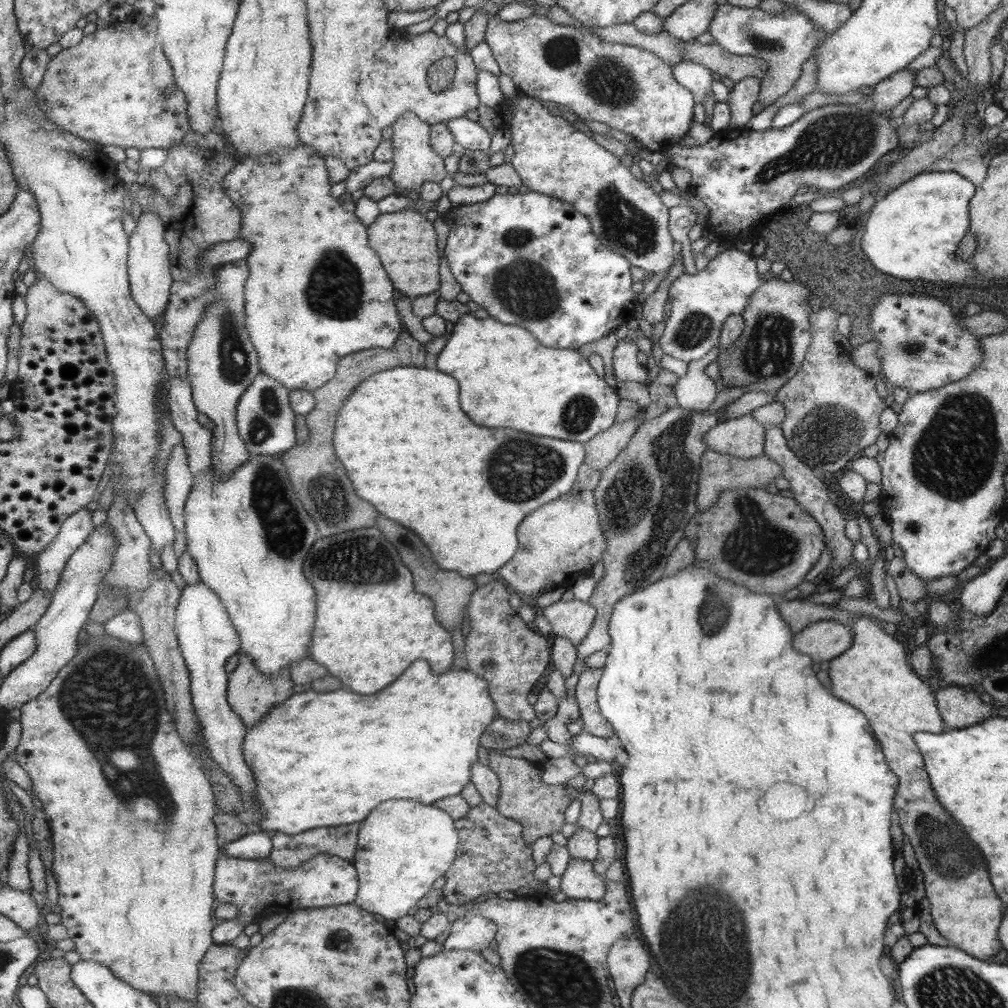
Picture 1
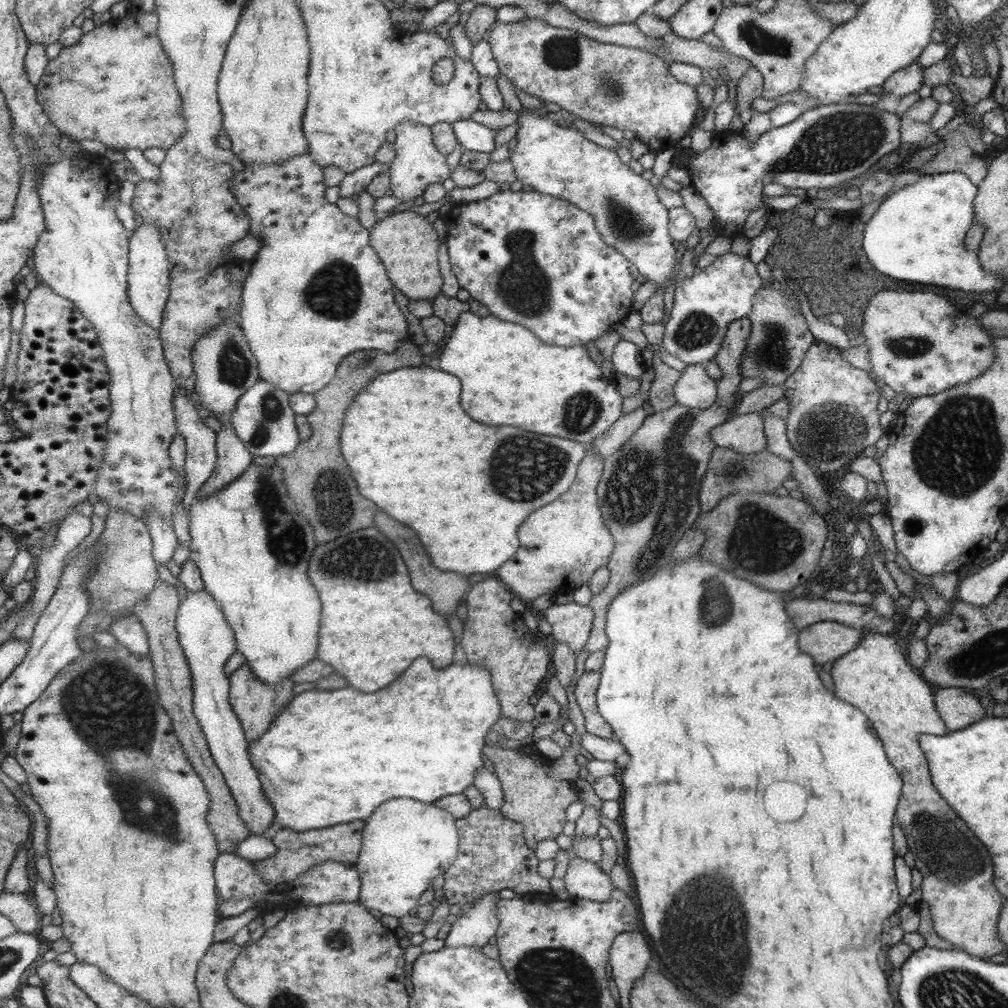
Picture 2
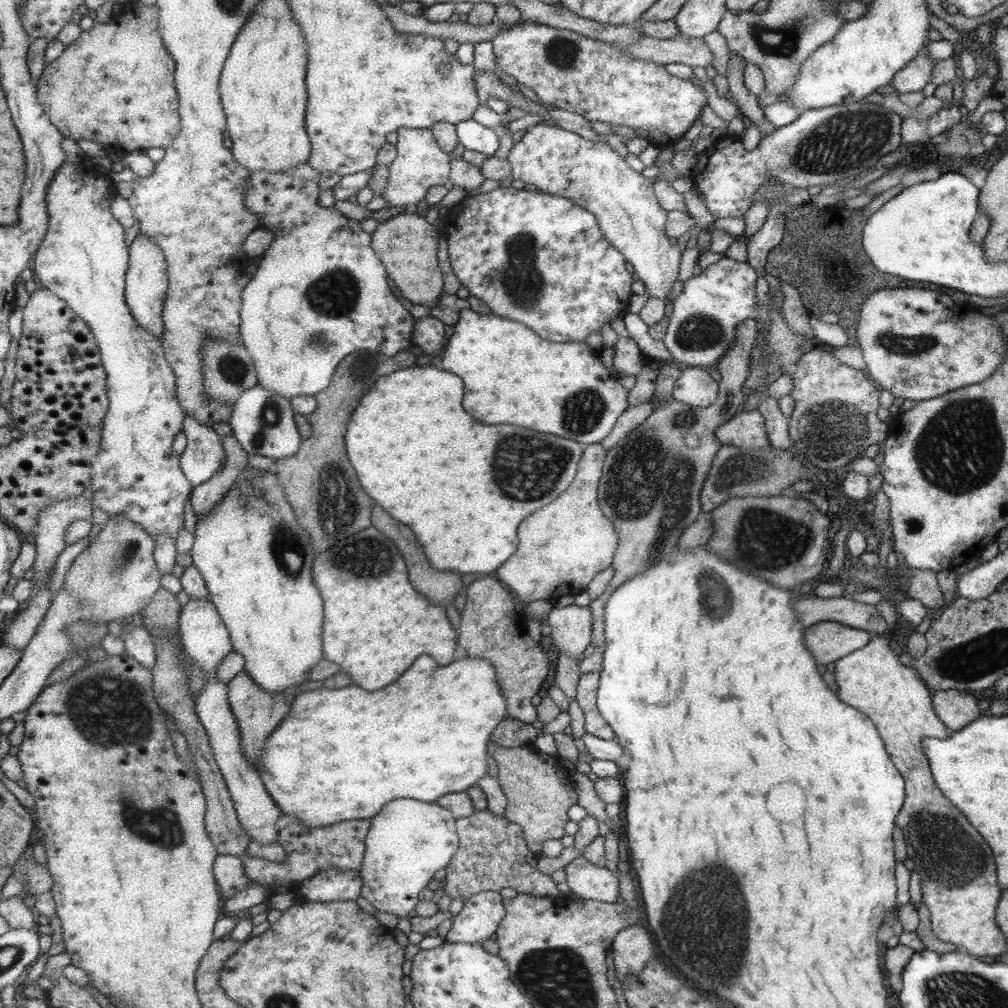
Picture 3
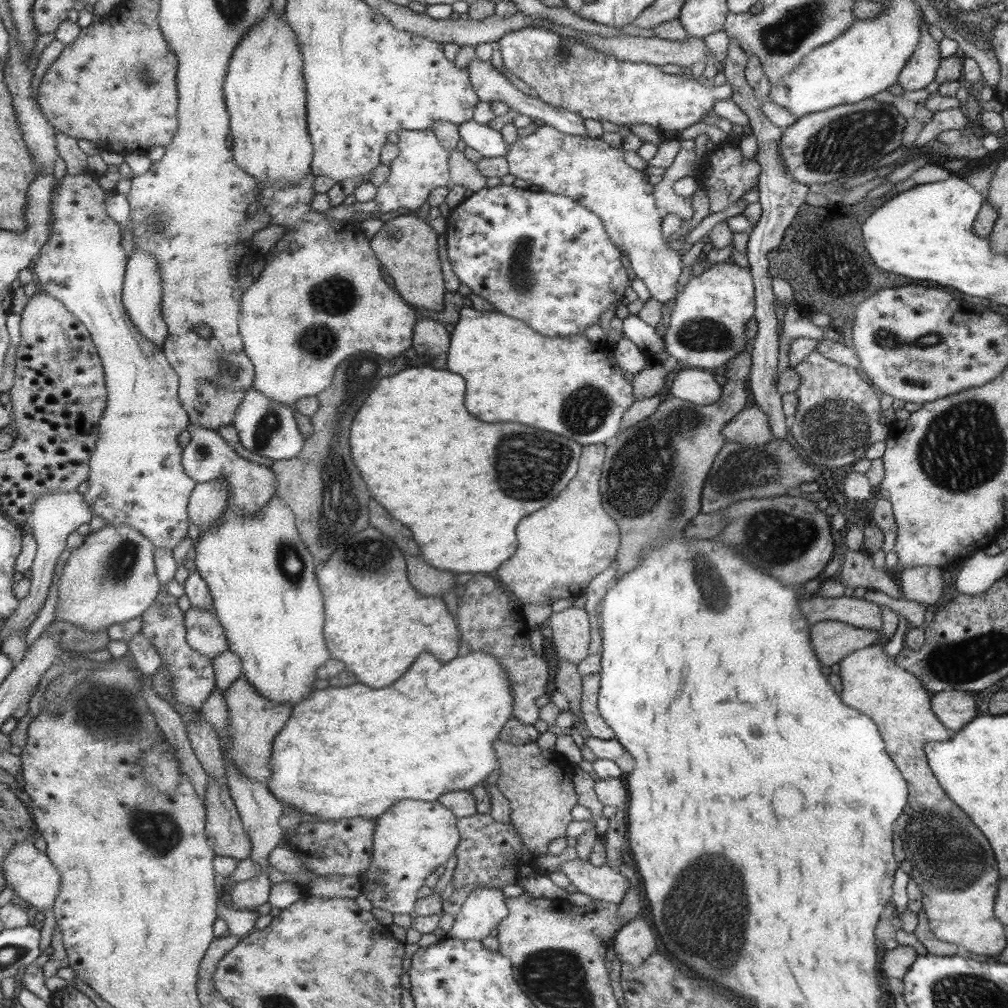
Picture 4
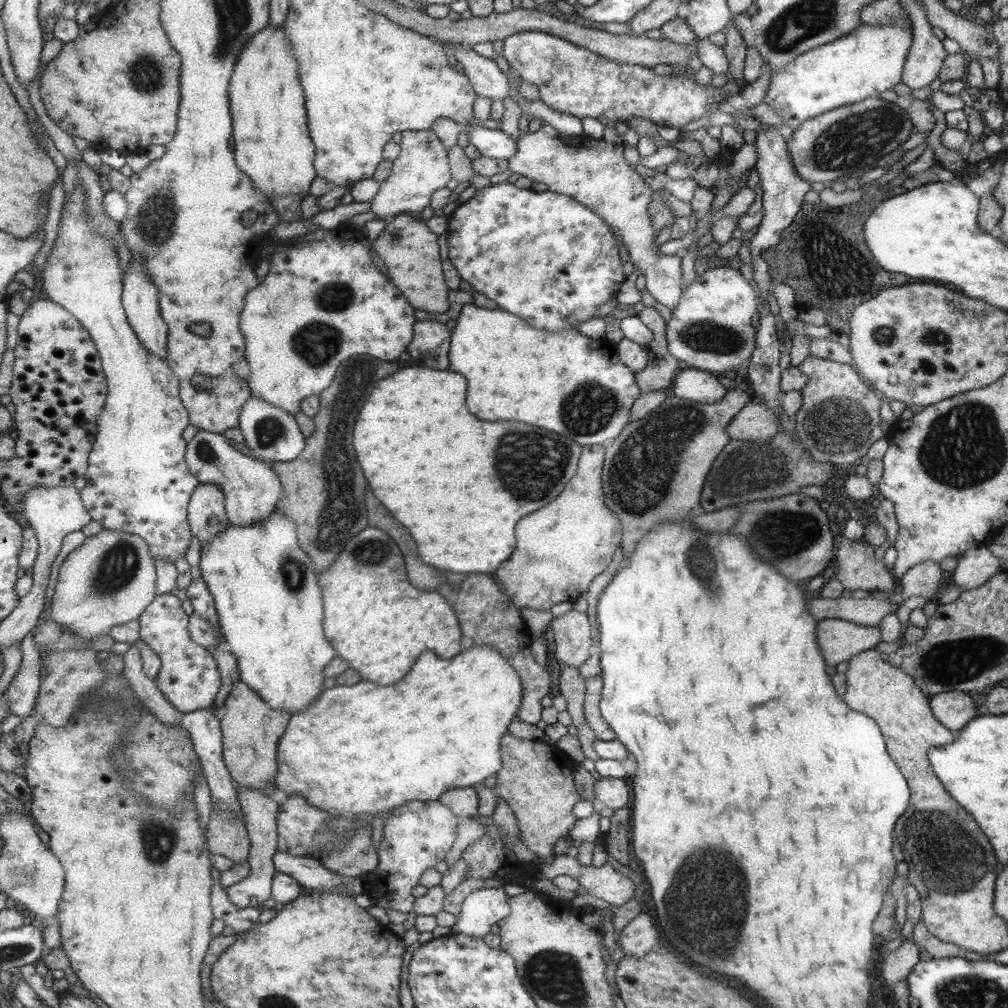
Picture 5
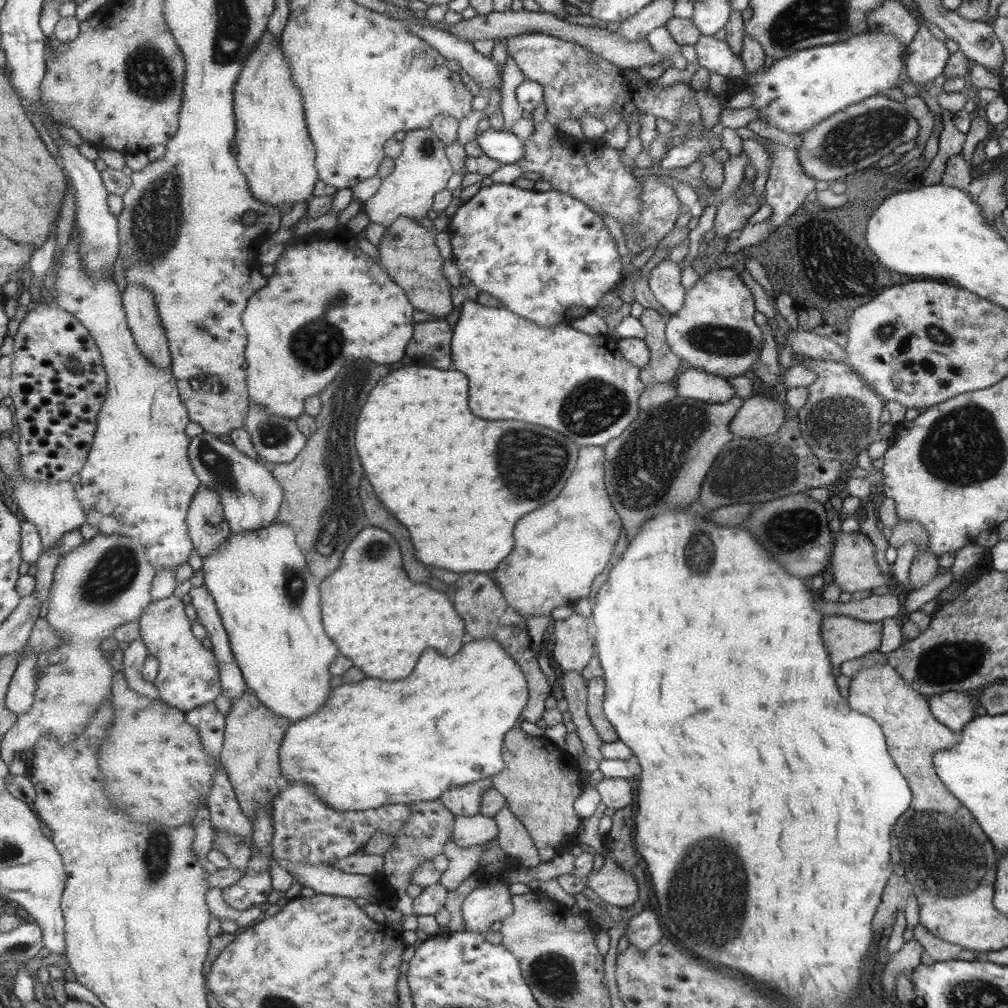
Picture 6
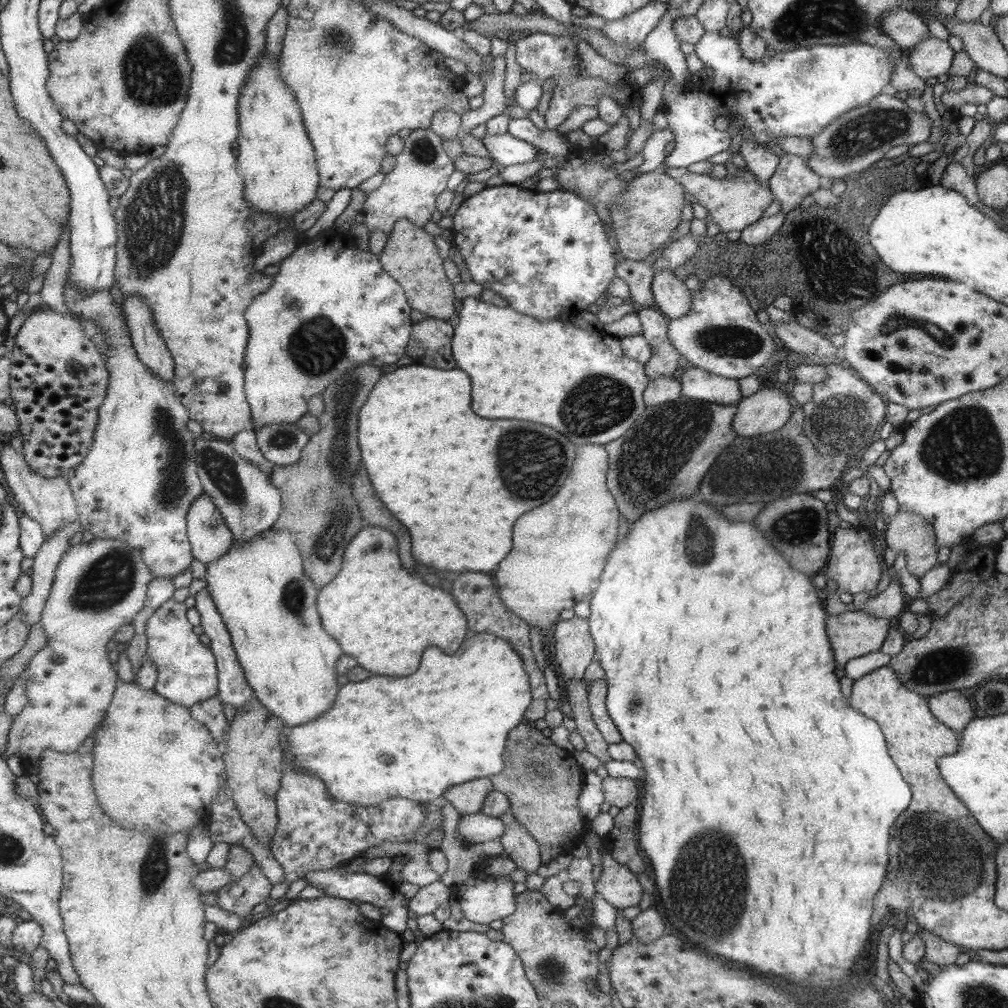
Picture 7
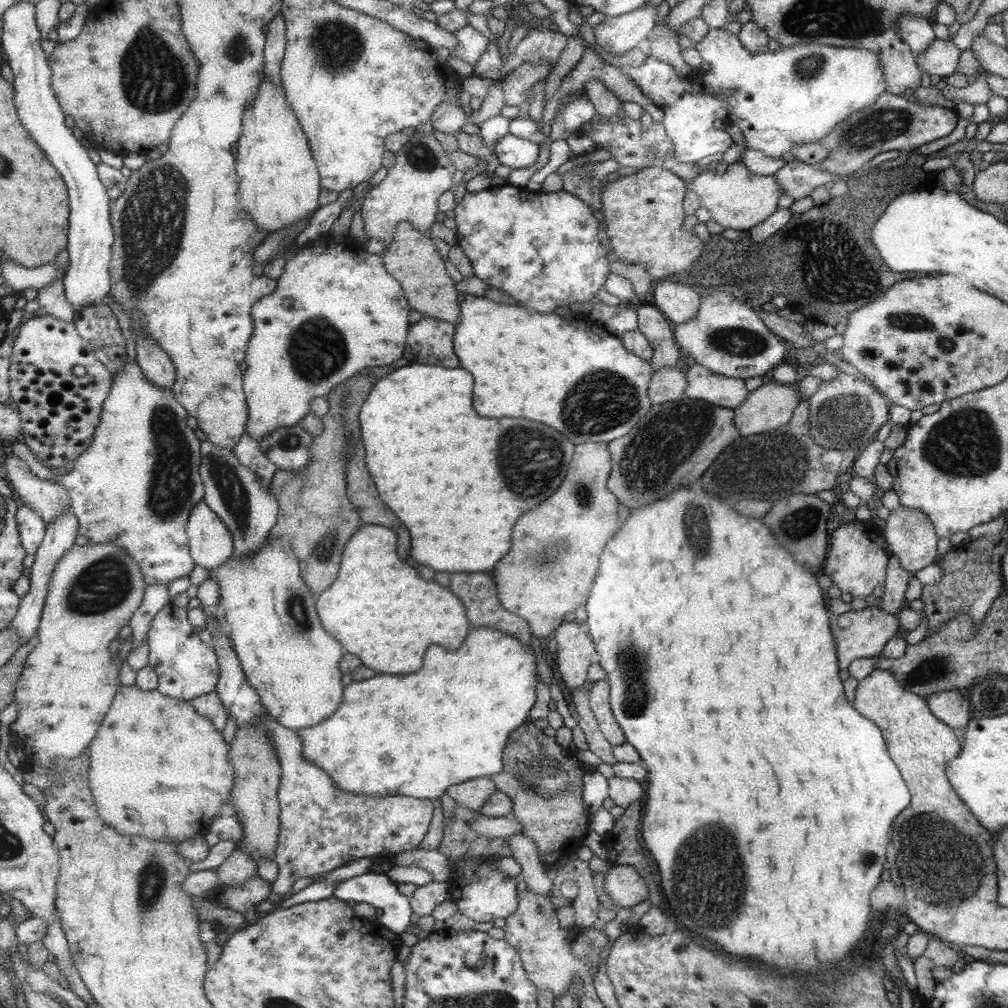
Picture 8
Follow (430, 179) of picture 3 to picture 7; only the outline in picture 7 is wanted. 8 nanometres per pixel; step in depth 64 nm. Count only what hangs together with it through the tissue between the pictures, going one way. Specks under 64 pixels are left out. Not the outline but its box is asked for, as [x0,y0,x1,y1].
[362,129,453,235]

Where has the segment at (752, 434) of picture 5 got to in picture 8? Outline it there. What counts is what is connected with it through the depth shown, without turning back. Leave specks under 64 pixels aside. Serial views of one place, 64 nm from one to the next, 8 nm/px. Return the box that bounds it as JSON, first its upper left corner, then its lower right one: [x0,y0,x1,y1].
[732,382,799,437]

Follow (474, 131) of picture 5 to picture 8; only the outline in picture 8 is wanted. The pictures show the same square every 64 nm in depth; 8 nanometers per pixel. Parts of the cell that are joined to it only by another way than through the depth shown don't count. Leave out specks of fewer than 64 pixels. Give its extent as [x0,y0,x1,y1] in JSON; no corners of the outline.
[493,134,540,168]

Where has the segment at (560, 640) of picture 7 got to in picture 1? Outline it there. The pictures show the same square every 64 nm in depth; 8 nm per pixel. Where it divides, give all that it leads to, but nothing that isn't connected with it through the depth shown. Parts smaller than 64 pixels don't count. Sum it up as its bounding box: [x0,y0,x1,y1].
[538,598,597,647]

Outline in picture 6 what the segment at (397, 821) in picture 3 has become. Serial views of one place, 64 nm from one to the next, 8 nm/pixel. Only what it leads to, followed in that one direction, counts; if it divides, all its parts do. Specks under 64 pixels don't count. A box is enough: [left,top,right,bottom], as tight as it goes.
[371,800,456,923]

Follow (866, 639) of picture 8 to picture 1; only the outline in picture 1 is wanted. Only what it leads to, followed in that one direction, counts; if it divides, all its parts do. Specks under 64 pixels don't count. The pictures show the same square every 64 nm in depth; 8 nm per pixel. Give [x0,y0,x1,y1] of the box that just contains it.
[792,620,852,665]

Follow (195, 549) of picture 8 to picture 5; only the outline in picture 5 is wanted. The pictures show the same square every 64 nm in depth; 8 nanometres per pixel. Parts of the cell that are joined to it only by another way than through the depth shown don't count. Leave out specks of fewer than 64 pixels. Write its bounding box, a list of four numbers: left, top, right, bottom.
[187,484,228,545]

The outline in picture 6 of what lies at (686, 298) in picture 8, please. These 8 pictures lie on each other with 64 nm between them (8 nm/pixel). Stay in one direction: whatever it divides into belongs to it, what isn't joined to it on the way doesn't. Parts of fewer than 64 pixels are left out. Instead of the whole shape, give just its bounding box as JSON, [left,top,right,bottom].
[647,259,685,315]

